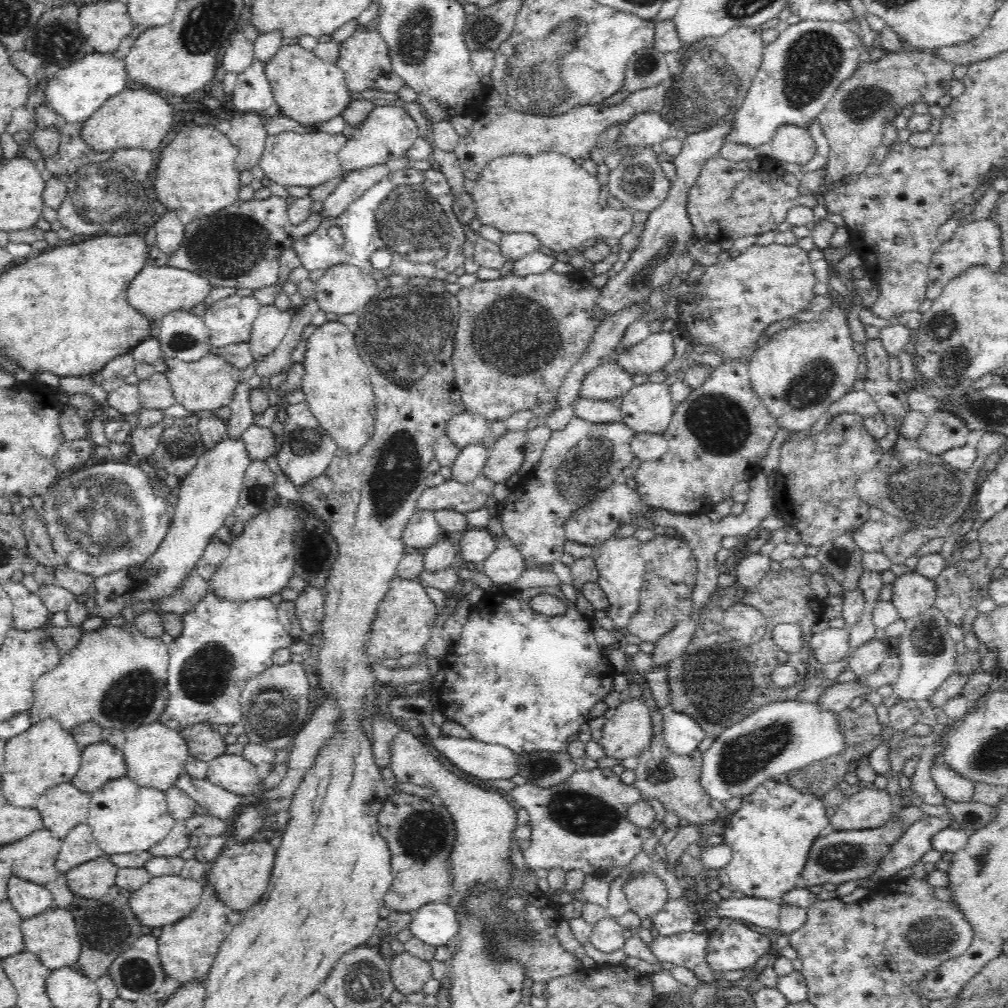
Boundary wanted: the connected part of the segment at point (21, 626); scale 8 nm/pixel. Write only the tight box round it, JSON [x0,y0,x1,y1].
[2,579,51,632]

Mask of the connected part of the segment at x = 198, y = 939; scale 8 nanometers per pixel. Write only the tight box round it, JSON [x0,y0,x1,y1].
[158,872,230,989]

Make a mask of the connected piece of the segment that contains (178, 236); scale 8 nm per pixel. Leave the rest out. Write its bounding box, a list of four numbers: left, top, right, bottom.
[154,210,185,256]

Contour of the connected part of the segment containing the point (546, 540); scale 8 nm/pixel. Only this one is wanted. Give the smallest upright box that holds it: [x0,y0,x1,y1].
[497,414,635,569]

